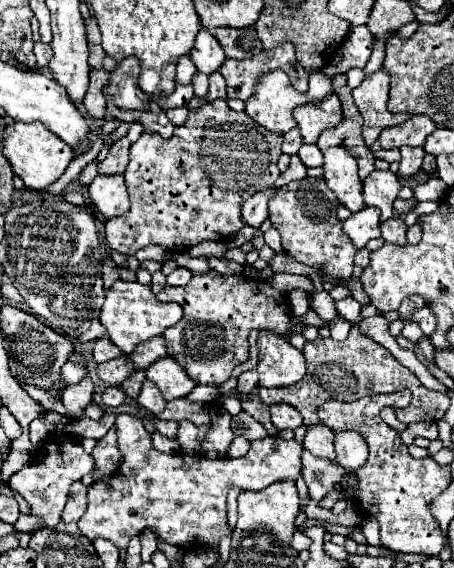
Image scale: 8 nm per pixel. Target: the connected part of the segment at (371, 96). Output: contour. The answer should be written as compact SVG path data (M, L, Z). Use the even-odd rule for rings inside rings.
M380 69L378 73L366 77L360 83L360 87L352 91L354 103L358 105L364 117L362 135L368 147L374 145L374 141L378 139L384 127L404 123L410 117L410 115L394 115L388 111L388 85L390 85L390 77L386 69Z

